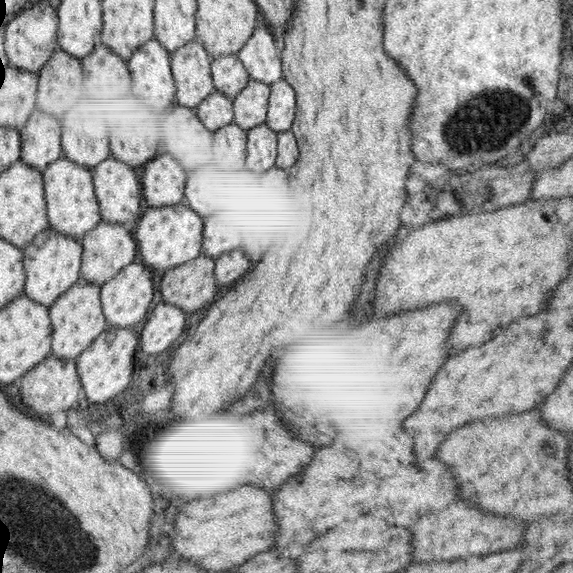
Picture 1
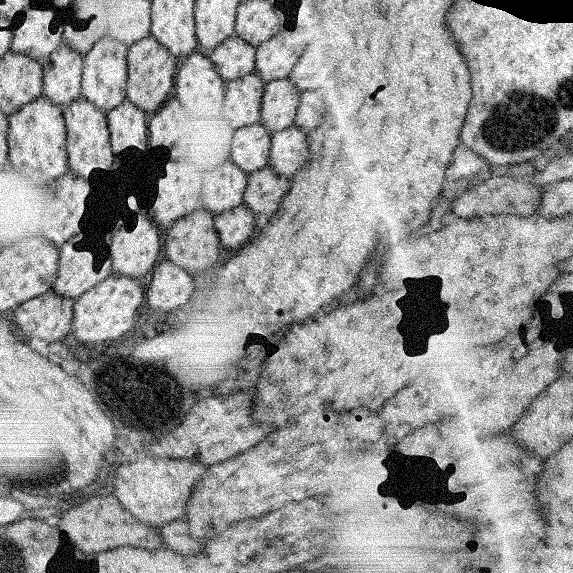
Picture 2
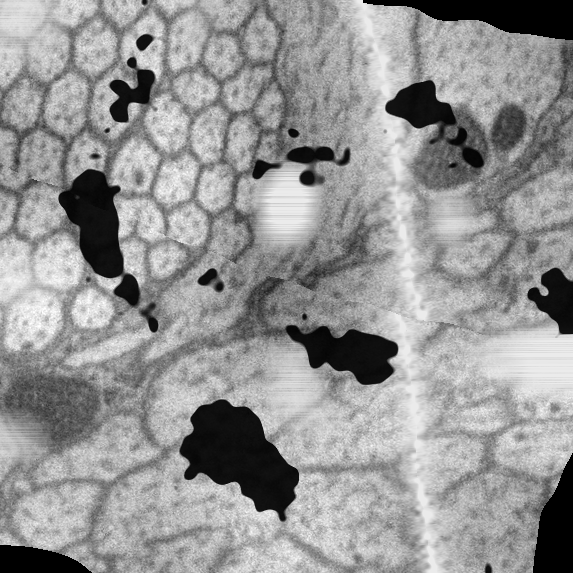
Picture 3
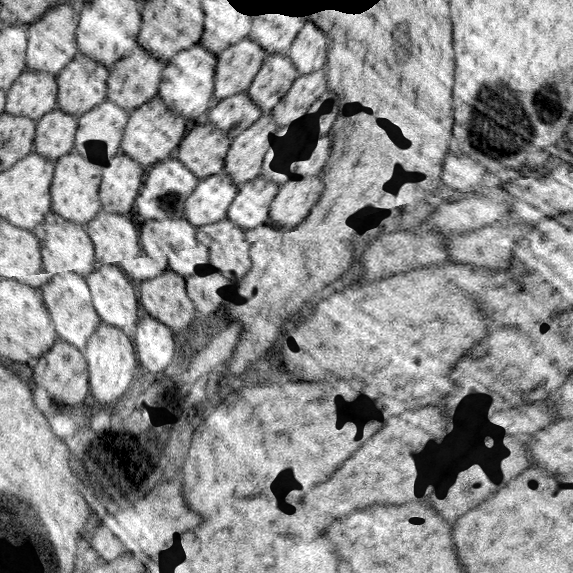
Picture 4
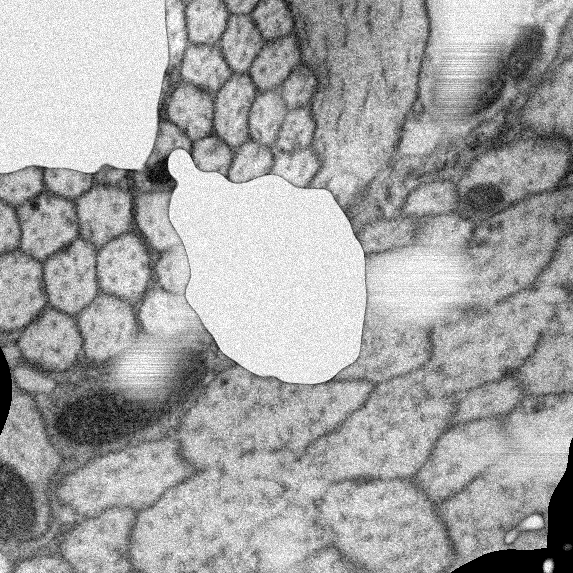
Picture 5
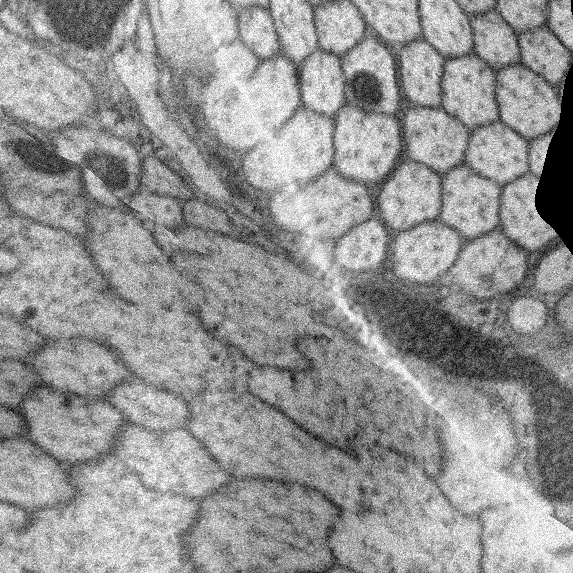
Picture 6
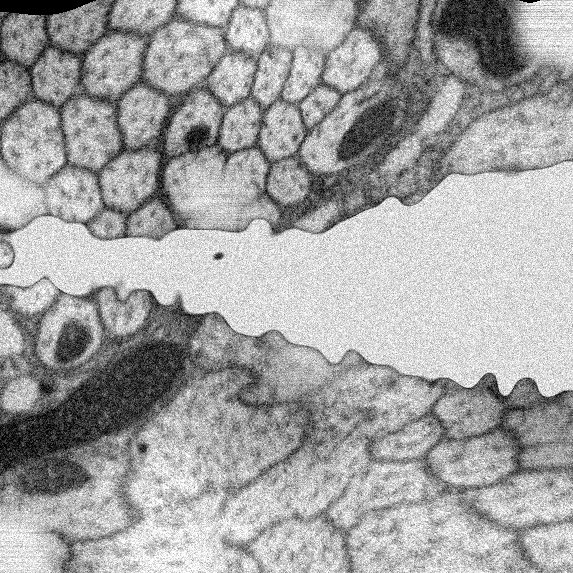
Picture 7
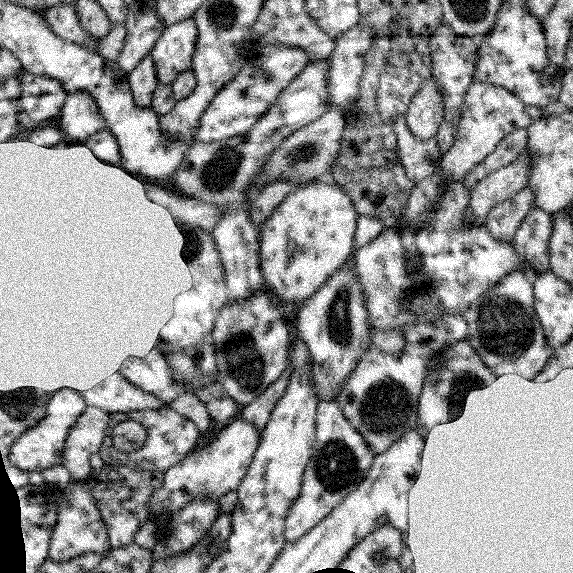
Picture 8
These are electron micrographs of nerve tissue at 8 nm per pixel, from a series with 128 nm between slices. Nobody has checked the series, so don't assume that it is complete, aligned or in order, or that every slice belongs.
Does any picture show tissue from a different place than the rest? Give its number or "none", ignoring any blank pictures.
8

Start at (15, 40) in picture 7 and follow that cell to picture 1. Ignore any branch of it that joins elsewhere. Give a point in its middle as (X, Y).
(12, 98)

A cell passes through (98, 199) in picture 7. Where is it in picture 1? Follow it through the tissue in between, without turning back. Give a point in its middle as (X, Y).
(51, 264)

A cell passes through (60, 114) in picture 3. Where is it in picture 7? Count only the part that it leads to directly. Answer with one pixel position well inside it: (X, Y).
(108, 73)

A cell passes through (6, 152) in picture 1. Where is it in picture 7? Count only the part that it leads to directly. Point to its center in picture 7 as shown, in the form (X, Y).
(9, 84)

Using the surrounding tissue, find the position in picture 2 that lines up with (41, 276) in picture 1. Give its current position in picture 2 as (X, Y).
(53, 225)

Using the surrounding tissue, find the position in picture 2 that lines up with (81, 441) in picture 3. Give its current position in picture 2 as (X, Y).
(163, 422)

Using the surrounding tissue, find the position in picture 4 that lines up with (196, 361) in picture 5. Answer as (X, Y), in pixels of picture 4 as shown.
(186, 392)

